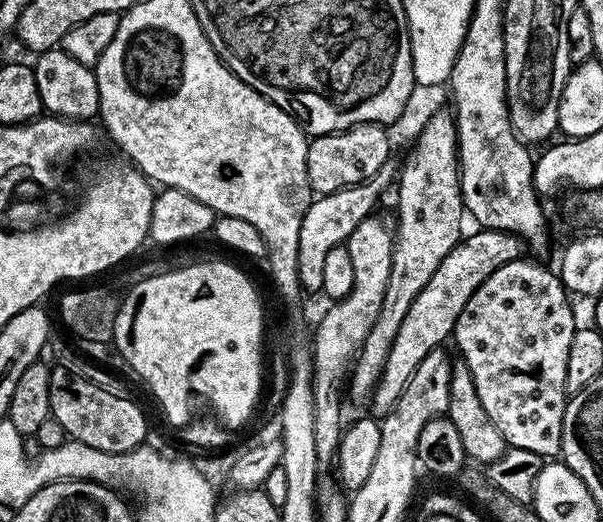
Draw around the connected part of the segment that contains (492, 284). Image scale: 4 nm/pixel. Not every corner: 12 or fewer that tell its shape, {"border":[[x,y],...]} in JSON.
{"border":[[500,266],[452,344],[507,445],[562,450],[574,308]]}

